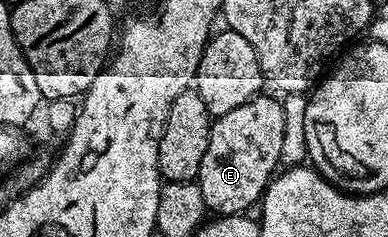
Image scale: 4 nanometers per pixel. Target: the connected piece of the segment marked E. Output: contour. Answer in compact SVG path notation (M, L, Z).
M257 96L246 104L238 104L234 112L226 112L226 116L215 119L208 131L208 147L206 156L202 156L202 164L198 175L202 200L213 215L243 215L251 211L252 205L263 199L269 182L272 181L281 165L279 153L282 147L282 136L285 131L285 117L279 101Z

